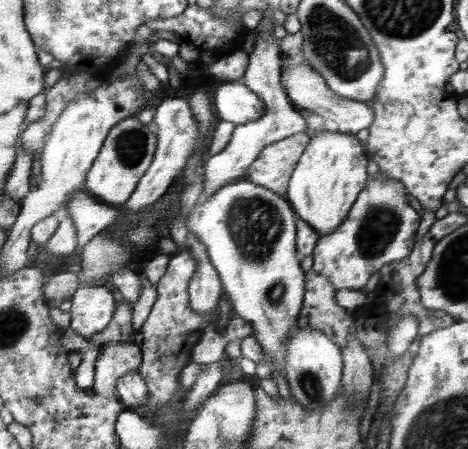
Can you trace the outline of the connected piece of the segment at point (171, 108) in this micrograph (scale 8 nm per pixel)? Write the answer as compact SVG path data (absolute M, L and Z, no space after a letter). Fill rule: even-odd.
M181 97L163 98L160 105L153 109L153 113L152 123L158 129L157 154L154 155L152 166L149 167L149 170L145 172L145 175L137 184L132 198L121 206L126 215L134 215L144 211L144 208L157 202L160 196L169 190L176 176L183 171L199 133L189 101L186 99Z

